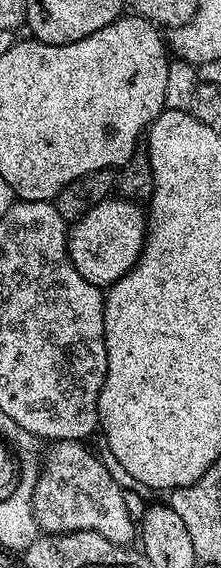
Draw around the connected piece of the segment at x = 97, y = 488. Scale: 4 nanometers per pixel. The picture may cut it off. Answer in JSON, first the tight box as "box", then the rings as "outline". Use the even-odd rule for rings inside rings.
{"box":[32,440,138,545],"outline":[[[58,440],[49,443],[42,460],[40,477],[34,486],[32,513],[41,533],[97,532],[115,544],[131,545],[138,536],[138,524],[134,515],[126,510],[122,484],[112,477],[112,472],[88,449],[87,443],[78,440]]]}

